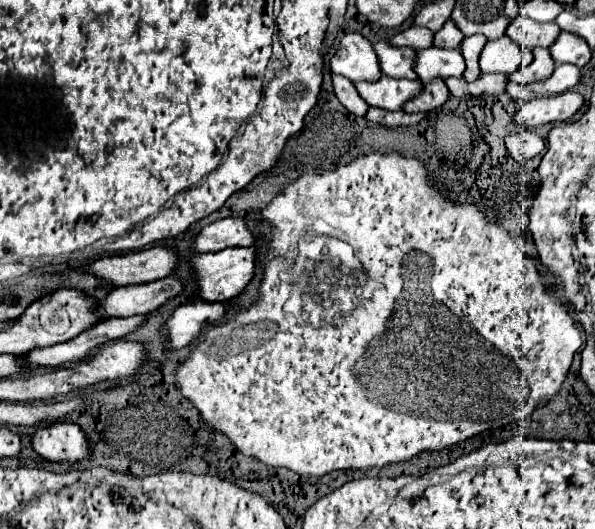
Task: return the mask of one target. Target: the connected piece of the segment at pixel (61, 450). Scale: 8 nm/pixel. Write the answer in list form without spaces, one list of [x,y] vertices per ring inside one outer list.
[[[70,421],[38,425],[30,433],[30,439],[32,439],[32,449],[40,457],[54,463],[60,463],[60,461],[76,463],[90,453],[86,435],[76,423],[70,423]]]

